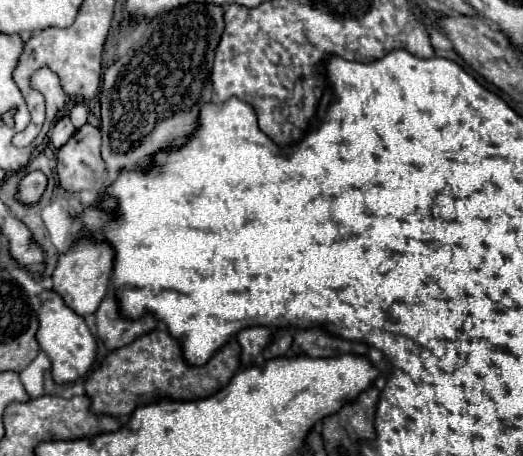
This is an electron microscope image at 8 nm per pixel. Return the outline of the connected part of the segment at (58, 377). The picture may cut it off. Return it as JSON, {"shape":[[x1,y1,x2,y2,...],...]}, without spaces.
{"shape":[[43,292,41,296,41,308,39,308,39,330,37,330,37,340,41,350,49,356,51,360,51,372,55,384,71,384,79,378,83,378,89,368,95,362,97,356,97,342,93,334,89,332,87,324,83,318,79,318,73,310,67,310,63,306,61,298,55,298,55,292]]}

